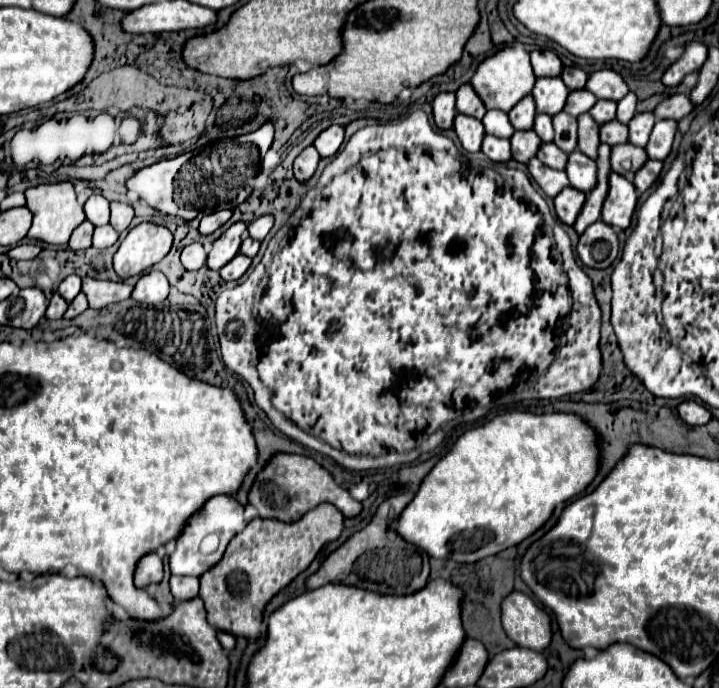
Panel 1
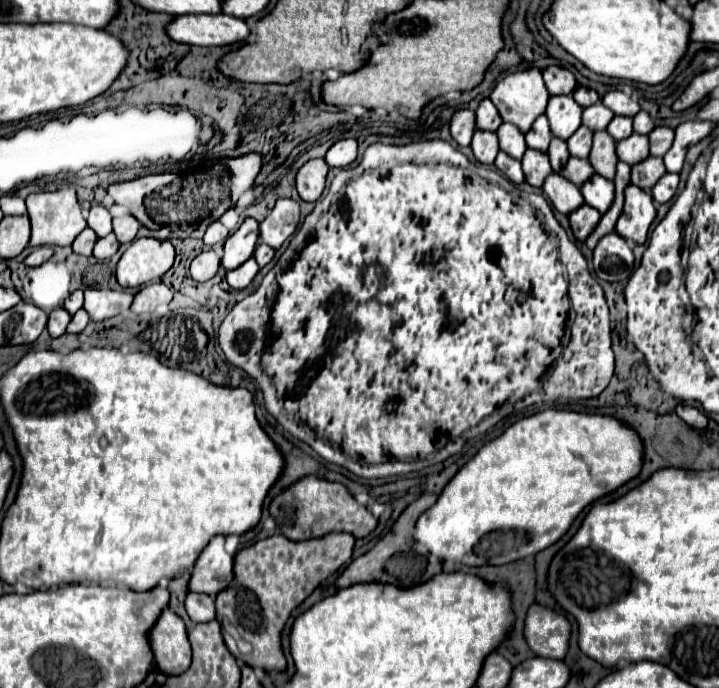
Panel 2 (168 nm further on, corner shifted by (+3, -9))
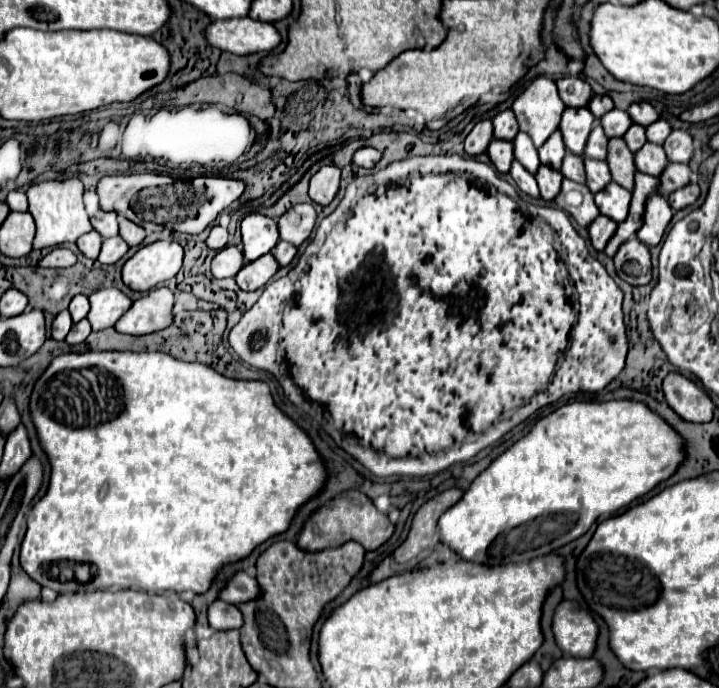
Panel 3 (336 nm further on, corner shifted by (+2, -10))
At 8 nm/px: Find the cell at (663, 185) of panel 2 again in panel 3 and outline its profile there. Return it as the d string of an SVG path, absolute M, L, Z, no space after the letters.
M690 183L690 185L686 185L686 187L682 187L682 189L674 191L674 193L670 193L668 201L670 201L670 205L674 207L674 211L680 211L680 209L690 207L692 203L696 203L698 197L700 197L700 187L698 187L698 183Z

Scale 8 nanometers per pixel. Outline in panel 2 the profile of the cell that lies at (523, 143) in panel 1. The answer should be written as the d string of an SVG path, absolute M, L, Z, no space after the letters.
M525 150L523 160L523 174L525 174L525 182L531 186L541 186L541 182L553 172L549 166L549 158L545 158L545 152L541 150Z

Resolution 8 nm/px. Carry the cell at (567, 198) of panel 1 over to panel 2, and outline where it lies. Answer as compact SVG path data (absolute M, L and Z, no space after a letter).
M587 204L573 210L569 214L569 224L571 224L571 230L573 230L575 238L579 238L583 242L591 234L591 230L599 222L599 218L601 218L601 214L597 210L593 210L591 206L587 206Z

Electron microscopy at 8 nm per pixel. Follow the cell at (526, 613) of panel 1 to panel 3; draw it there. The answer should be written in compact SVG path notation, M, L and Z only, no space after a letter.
M562 601L554 615L554 635L566 655L592 657L598 641L598 623L584 605Z

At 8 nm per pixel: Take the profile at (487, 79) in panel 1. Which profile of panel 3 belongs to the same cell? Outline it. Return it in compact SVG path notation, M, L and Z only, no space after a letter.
M550 77L534 79L512 105L520 131L528 133L536 147L542 147L560 127L564 109L566 105L558 95L556 81Z

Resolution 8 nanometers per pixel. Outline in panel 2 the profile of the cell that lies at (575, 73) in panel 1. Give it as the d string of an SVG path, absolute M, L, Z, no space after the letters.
M577 86L575 88L575 92L573 92L573 98L575 98L575 102L579 104L579 106L591 106L591 104L595 104L597 100L599 100L599 94L595 92L595 90L591 90L591 88L585 88L585 86Z

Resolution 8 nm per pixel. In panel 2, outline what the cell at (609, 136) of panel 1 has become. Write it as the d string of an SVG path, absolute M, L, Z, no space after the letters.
M633 132L629 138L623 138L623 140L619 140L615 144L615 152L617 152L617 158L623 160L623 162L627 162L627 164L639 162L641 158L649 156L647 138Z

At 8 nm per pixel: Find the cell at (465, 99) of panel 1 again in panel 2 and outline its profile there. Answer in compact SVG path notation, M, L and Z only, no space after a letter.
M483 98L475 110L475 124L479 130L489 130L495 132L497 126L501 124L501 116L497 114L497 108L493 106L493 102L489 102L489 98Z

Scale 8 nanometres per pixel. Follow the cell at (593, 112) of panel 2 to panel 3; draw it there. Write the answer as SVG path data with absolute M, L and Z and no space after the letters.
M614 109L614 111L606 113L600 121L602 121L602 127L604 127L608 137L624 137L628 127L632 125L630 115L626 111L620 111L620 109Z

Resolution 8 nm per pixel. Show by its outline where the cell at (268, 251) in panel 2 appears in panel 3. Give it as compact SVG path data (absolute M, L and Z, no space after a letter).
M280 241L278 247L272 253L276 255L276 259L278 259L280 265L290 265L292 259L296 257L296 253L298 253L298 247L292 245L292 243L288 243L288 241Z

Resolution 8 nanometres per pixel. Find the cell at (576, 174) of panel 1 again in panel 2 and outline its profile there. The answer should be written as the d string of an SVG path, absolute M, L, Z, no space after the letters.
M593 174L587 182L581 184L579 190L581 190L585 204L593 206L601 214L607 212L607 208L613 202L613 182L607 178L601 178L599 174Z

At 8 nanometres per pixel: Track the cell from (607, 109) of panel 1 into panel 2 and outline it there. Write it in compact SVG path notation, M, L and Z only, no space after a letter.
M615 116L615 118L609 122L607 132L609 132L615 140L621 140L621 138L625 138L625 136L629 136L629 134L633 132L633 122L631 122L631 118L627 118L627 116Z

